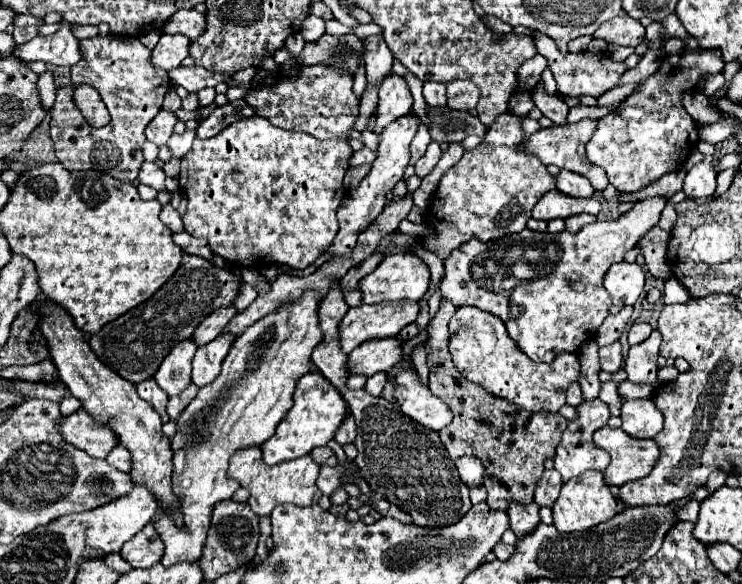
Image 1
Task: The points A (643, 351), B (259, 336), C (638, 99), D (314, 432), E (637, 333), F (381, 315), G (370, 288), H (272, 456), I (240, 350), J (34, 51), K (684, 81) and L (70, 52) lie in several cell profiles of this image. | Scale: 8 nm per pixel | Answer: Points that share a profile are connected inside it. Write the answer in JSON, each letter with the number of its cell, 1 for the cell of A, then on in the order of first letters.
{"A":1,"B":2,"C":3,"D":4,"E":5,"F":6,"G":7,"H":4,"I":2,"J":8,"K":3,"L":8}

